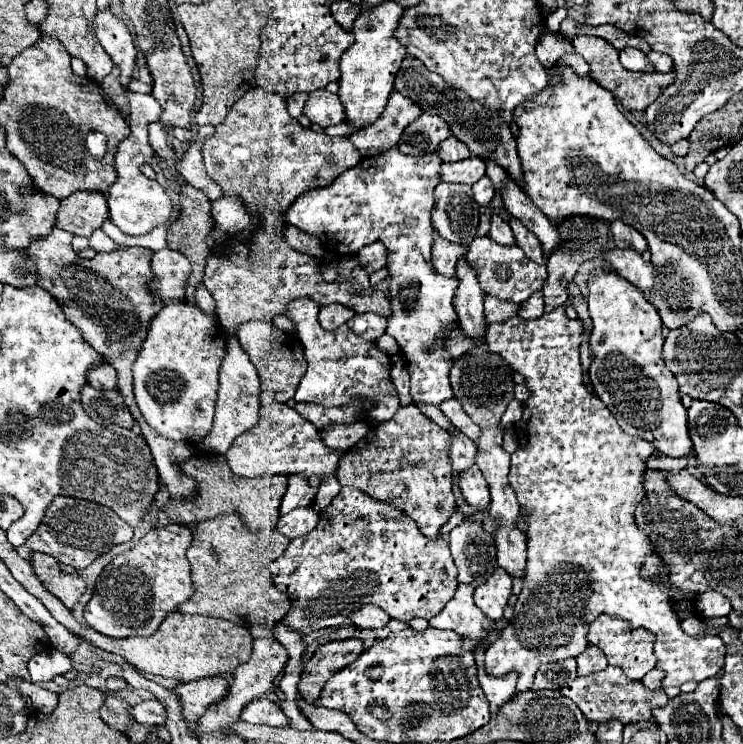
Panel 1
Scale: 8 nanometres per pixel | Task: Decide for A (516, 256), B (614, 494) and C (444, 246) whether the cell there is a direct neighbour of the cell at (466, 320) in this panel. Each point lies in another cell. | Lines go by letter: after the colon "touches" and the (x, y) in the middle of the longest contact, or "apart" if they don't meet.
A: touches (475, 275)
B: touches (485, 334)
C: touches (456, 267)

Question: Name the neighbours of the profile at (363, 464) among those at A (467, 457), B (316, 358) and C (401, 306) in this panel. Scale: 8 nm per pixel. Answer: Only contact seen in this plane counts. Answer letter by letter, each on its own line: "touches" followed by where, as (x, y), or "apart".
A: touches (449, 453)
B: touches (391, 417)
C: touches (417, 406)

